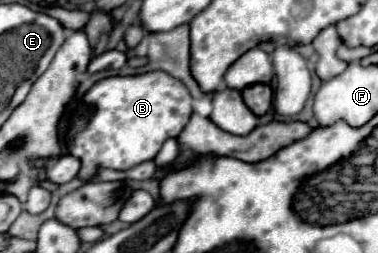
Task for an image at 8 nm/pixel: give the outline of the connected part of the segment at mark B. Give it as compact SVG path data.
M162 70L140 76L110 76L94 84L84 102L94 106L94 114L76 122L70 154L80 158L80 178L94 176L96 166L112 170L130 170L146 160L154 160L166 138L176 138L192 114L192 96L180 80Z

